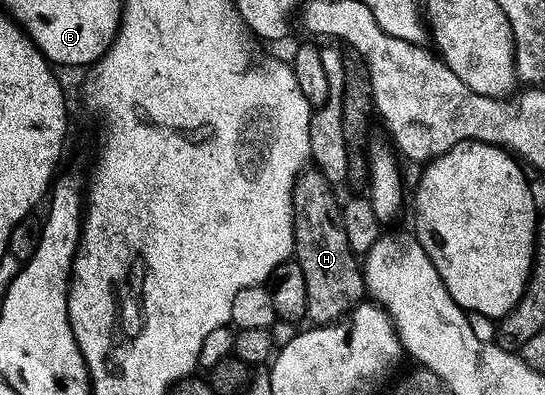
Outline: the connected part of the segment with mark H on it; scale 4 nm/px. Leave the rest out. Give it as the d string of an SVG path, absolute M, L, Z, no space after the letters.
M303 171L294 184L294 255L293 259L304 270L304 290L308 290L308 306L305 319L311 325L337 324L349 313L350 309L363 299L366 292L366 278L359 257L348 246L348 234L344 234L342 204L330 193L331 181L323 172Z

